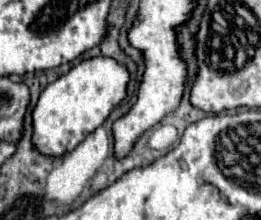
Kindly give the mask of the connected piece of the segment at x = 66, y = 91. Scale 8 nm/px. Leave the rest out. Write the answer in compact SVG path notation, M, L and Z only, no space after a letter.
M90 57L82 59L74 65L68 75L62 75L54 83L50 83L32 113L34 121L34 145L44 155L64 155L74 151L86 135L90 135L96 127L100 127L112 109L122 103L126 97L130 83L130 71L126 65L118 63L112 57Z

